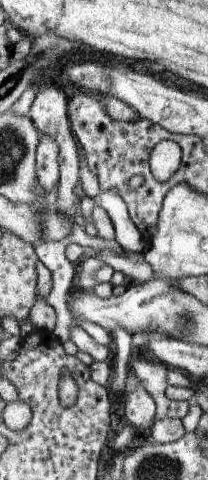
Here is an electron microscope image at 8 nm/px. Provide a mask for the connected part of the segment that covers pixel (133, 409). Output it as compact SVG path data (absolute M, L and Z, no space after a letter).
M132 371L128 373L126 389L124 389L125 416L129 423L146 434L154 420L155 406L148 389L142 385Z

